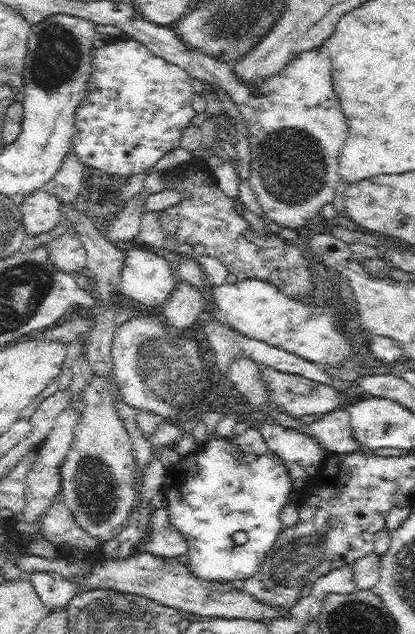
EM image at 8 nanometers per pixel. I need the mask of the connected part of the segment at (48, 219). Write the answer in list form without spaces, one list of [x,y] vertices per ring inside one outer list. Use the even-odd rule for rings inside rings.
[[[35,190],[25,195],[18,209],[27,236],[41,236],[53,231],[63,220],[56,196]]]

